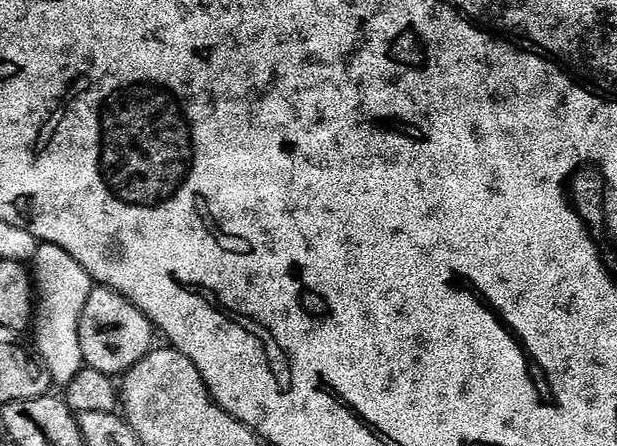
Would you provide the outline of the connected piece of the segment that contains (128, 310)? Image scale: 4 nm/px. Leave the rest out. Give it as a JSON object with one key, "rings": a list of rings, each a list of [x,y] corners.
{"rings":[[[96,287],[88,295],[80,319],[80,347],[82,360],[89,368],[111,375],[124,375],[150,352],[155,344],[154,337],[156,330],[148,318],[113,289]]]}

